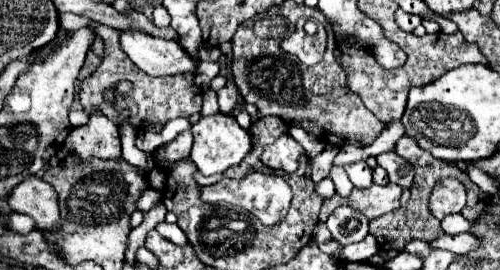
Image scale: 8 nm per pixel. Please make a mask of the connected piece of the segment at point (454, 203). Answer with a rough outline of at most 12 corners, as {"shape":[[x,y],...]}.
{"shape":[[455,178],[435,184],[429,210],[457,214],[465,206],[465,188]]}

